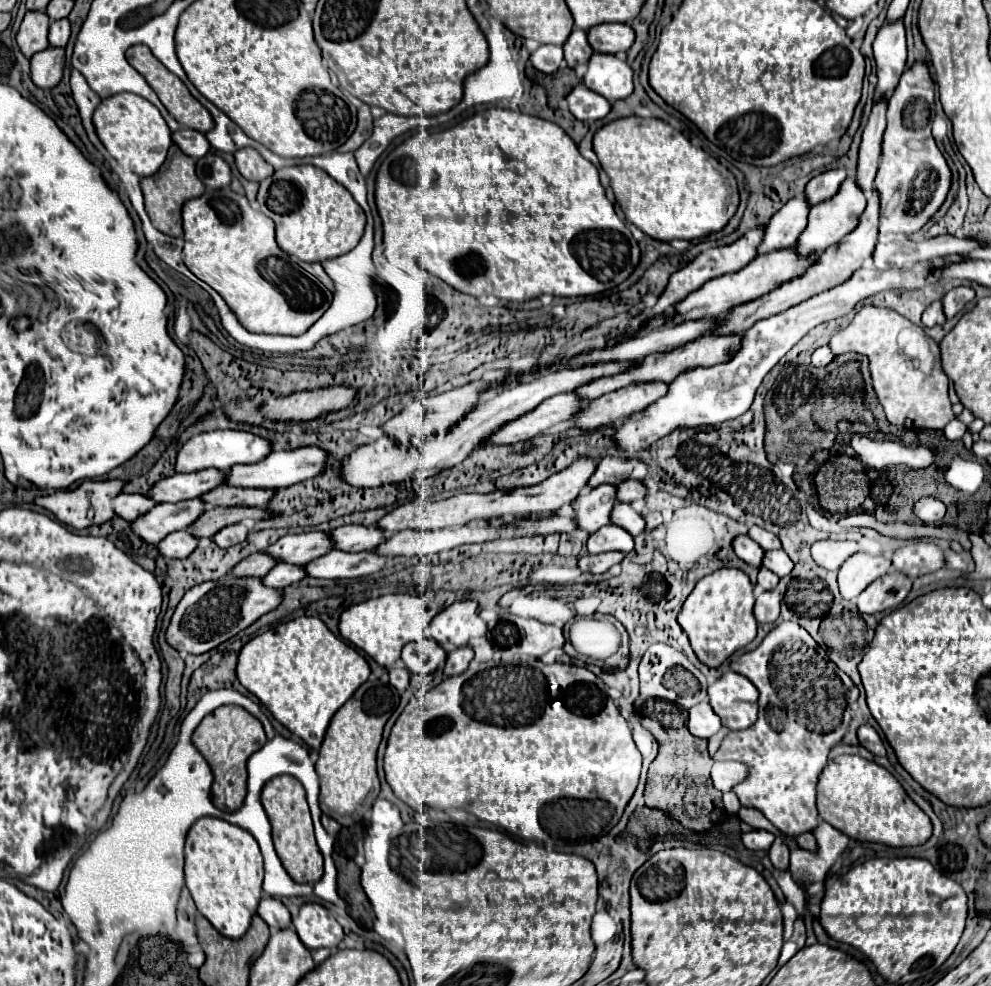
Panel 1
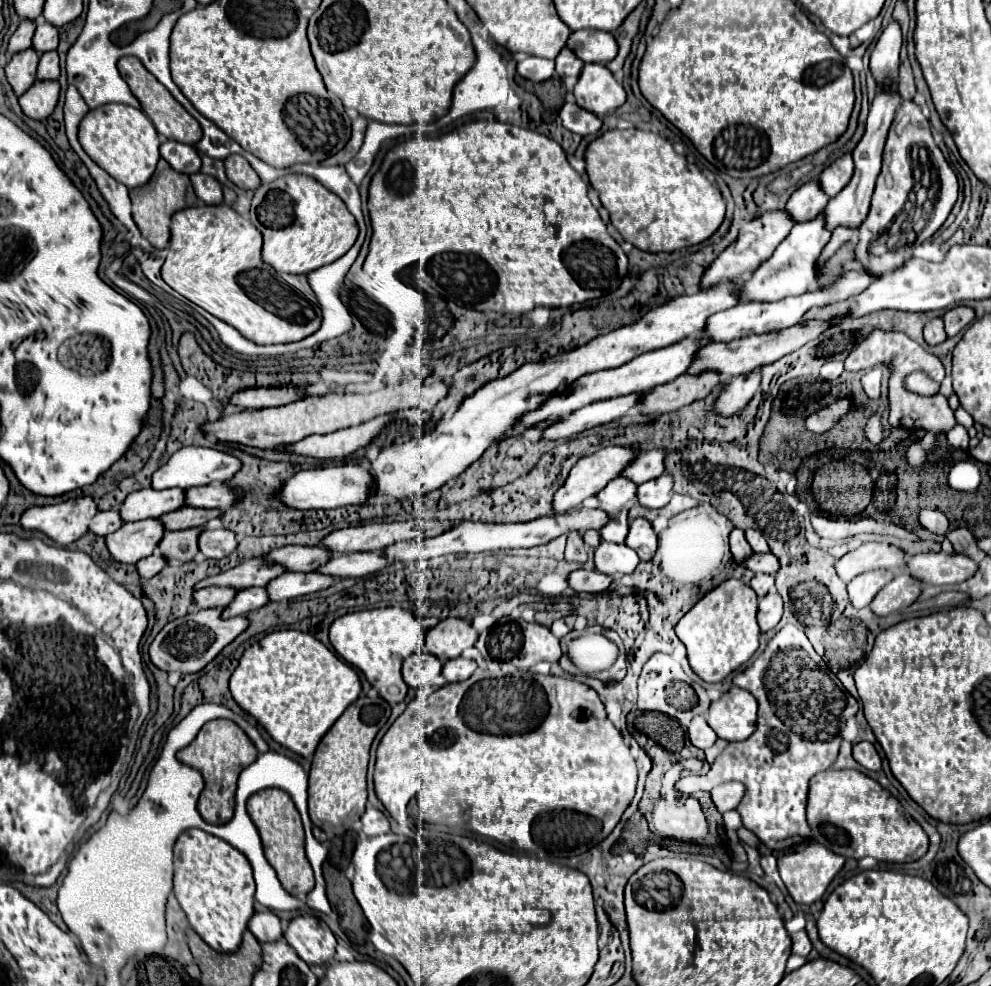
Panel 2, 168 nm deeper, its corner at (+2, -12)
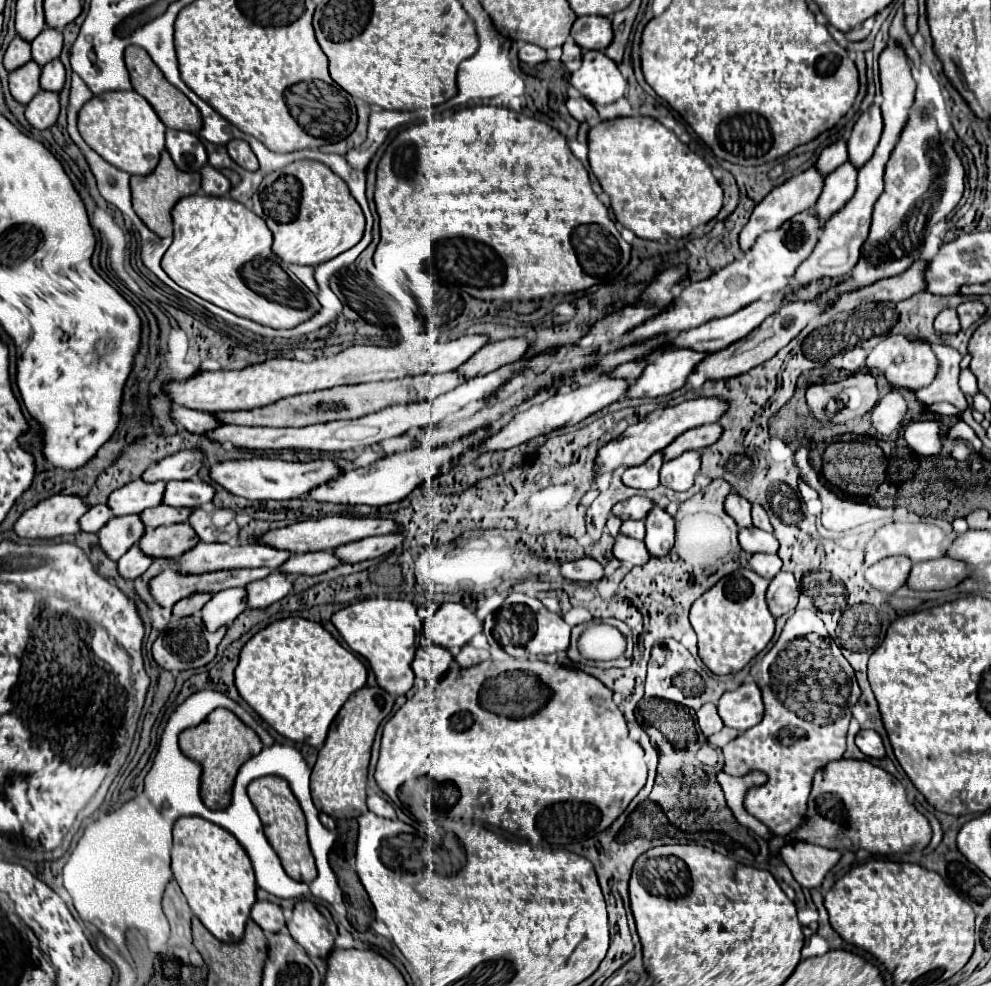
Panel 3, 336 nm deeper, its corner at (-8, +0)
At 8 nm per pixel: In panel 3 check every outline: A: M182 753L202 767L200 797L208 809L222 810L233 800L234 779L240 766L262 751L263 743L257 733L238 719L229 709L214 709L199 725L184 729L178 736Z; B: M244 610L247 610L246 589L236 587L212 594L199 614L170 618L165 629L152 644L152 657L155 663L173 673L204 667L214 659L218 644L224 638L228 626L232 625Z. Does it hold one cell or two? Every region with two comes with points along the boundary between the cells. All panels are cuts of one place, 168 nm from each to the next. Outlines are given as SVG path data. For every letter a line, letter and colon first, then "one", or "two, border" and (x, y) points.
A: one
B: two, border (199, 614), (198, 616), (209, 632), (214, 632), (220, 627), (227, 626)

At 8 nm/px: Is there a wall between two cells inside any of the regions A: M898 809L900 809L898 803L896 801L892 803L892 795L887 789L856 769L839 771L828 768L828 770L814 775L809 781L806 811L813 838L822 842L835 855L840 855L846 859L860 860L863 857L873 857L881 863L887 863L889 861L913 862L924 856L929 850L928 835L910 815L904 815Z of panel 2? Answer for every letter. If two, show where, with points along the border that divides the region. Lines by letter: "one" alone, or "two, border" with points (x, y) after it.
A: one

